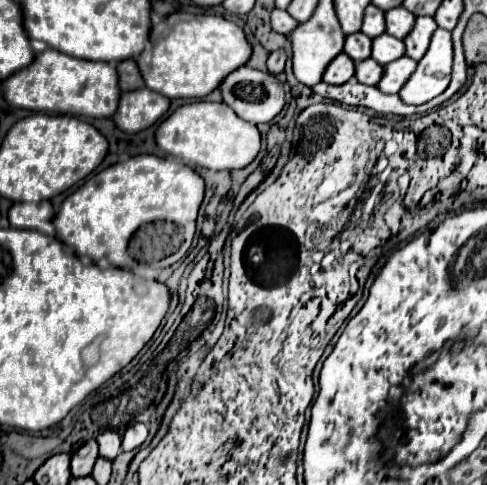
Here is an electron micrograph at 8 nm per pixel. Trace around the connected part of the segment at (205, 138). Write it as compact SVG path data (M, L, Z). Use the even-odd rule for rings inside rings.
M194 101L176 109L156 131L158 147L168 153L168 157L184 159L184 163L200 165L212 171L234 171L248 167L260 147L260 131L254 123L240 119L226 103Z

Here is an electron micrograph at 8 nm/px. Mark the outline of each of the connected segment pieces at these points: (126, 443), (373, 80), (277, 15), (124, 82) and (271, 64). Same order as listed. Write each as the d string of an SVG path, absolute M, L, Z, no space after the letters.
M136 423L136 425L130 425L124 433L124 439L122 439L122 451L134 451L134 449L140 449L142 443L148 439L148 427L144 423Z
M366 59L356 63L356 79L366 85L378 85L384 75L384 67L374 59Z
M274 9L272 11L272 29L276 33L290 33L292 27L296 27L296 19L292 19L292 15L288 15L288 11L282 11L282 9Z
M126 59L126 61L118 63L118 75L120 75L122 91L136 91L136 89L144 87L144 79L142 79L138 63L134 59Z
M284 49L274 51L274 53L270 53L270 57L268 57L268 71L270 71L272 75L278 75L278 73L284 71L284 63L286 63L286 51L284 51Z

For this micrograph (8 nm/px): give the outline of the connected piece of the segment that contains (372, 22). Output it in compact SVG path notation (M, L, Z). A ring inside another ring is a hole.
M368 5L366 13L364 13L364 23L362 23L362 33L368 37L378 37L386 31L386 19L384 19L384 11L378 9L376 5Z

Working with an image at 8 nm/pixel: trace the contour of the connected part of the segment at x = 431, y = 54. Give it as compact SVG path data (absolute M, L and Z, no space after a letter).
M436 29L426 55L420 59L414 75L398 93L406 103L422 105L446 91L452 77L452 33Z

